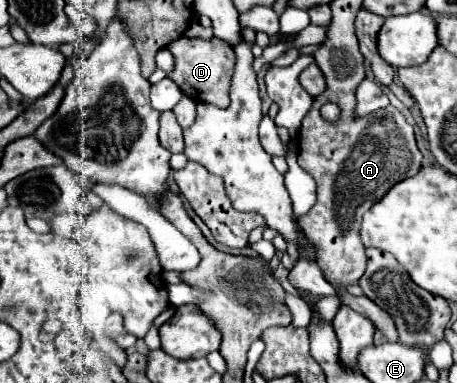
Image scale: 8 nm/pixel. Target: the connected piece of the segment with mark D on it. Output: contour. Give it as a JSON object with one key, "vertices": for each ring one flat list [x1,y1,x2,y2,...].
{"vertices":[[181,36,173,40,167,48,175,56,175,70,171,72,171,80,183,90,185,96,193,98,195,102,209,102,219,108,229,106,229,86,231,86,231,76,233,76,233,66,235,66,235,52,221,42,219,38,211,40,199,40,199,38,187,38]]}

